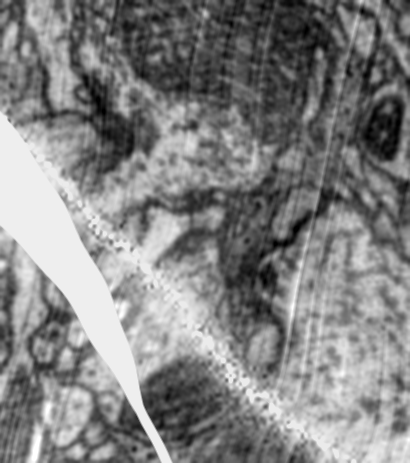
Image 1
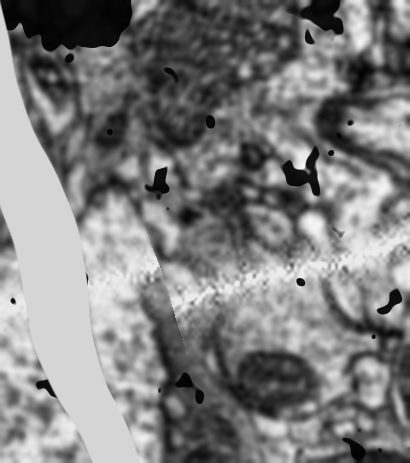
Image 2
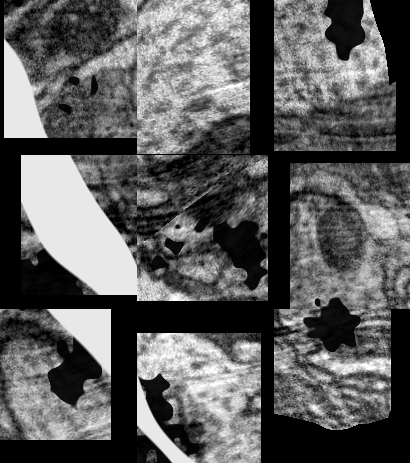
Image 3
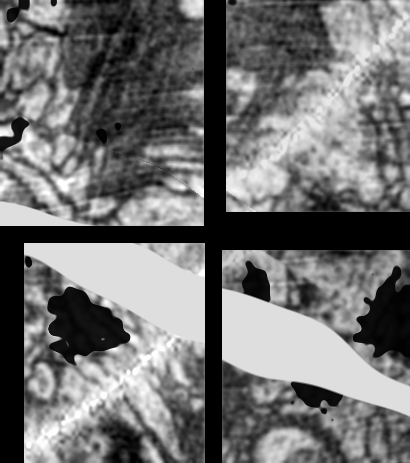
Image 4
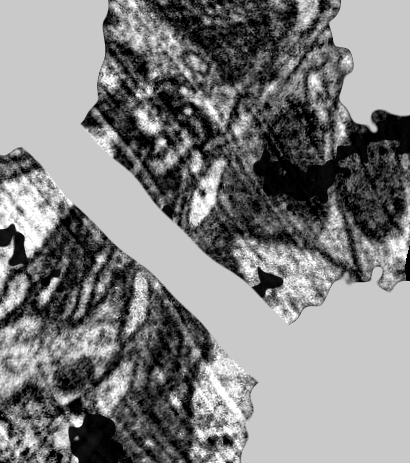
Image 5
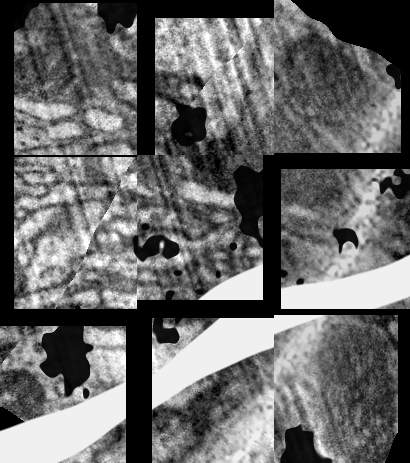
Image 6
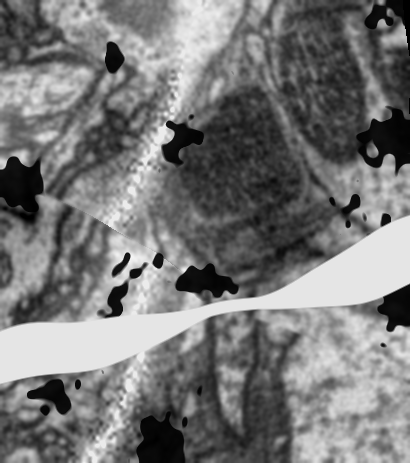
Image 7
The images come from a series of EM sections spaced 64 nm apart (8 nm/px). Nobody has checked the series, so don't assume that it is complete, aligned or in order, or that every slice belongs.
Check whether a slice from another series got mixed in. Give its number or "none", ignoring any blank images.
4

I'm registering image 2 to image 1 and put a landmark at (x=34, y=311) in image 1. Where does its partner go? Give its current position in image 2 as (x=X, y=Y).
(x=401, y=271)

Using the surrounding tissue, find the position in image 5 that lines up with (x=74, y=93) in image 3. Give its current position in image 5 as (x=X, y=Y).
(x=313, y=151)

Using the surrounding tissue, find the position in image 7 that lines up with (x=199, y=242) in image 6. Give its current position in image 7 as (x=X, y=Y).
(x=121, y=170)

